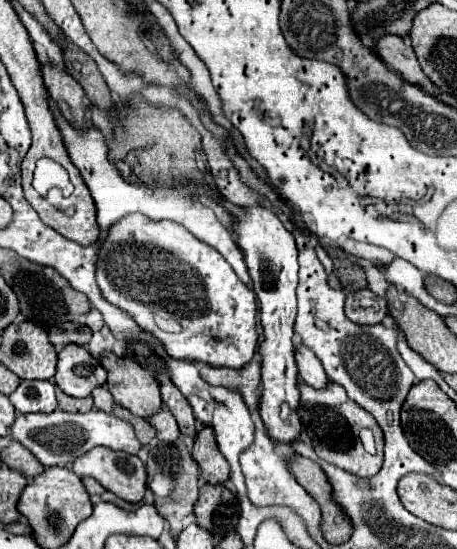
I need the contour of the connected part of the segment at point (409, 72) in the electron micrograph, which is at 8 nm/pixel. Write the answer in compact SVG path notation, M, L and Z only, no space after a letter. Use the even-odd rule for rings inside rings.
M397 35L379 37L375 43L375 51L389 67L393 67L397 73L401 73L407 81L417 83L431 95L439 95L439 89L435 89L435 85L421 71L419 61L413 53L413 47L409 43L405 43L401 37L397 37Z

